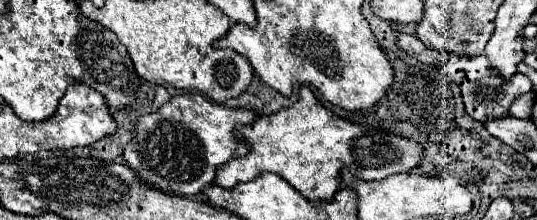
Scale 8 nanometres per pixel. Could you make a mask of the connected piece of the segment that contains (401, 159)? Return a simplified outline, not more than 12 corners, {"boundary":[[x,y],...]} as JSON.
{"boundary":[[307,86],[291,108],[237,136],[231,190],[265,172],[331,202],[345,166],[359,180],[409,172],[421,146],[333,116]]}

